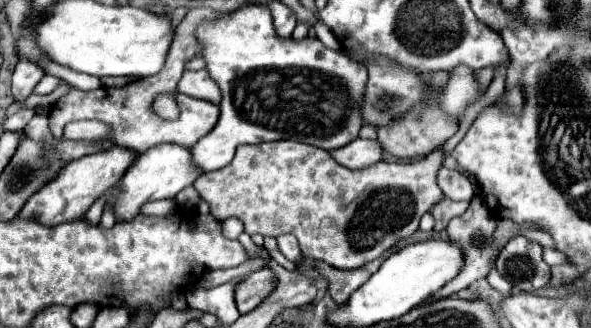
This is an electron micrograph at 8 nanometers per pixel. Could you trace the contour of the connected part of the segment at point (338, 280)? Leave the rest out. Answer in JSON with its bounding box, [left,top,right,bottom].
[297,258,371,304]

